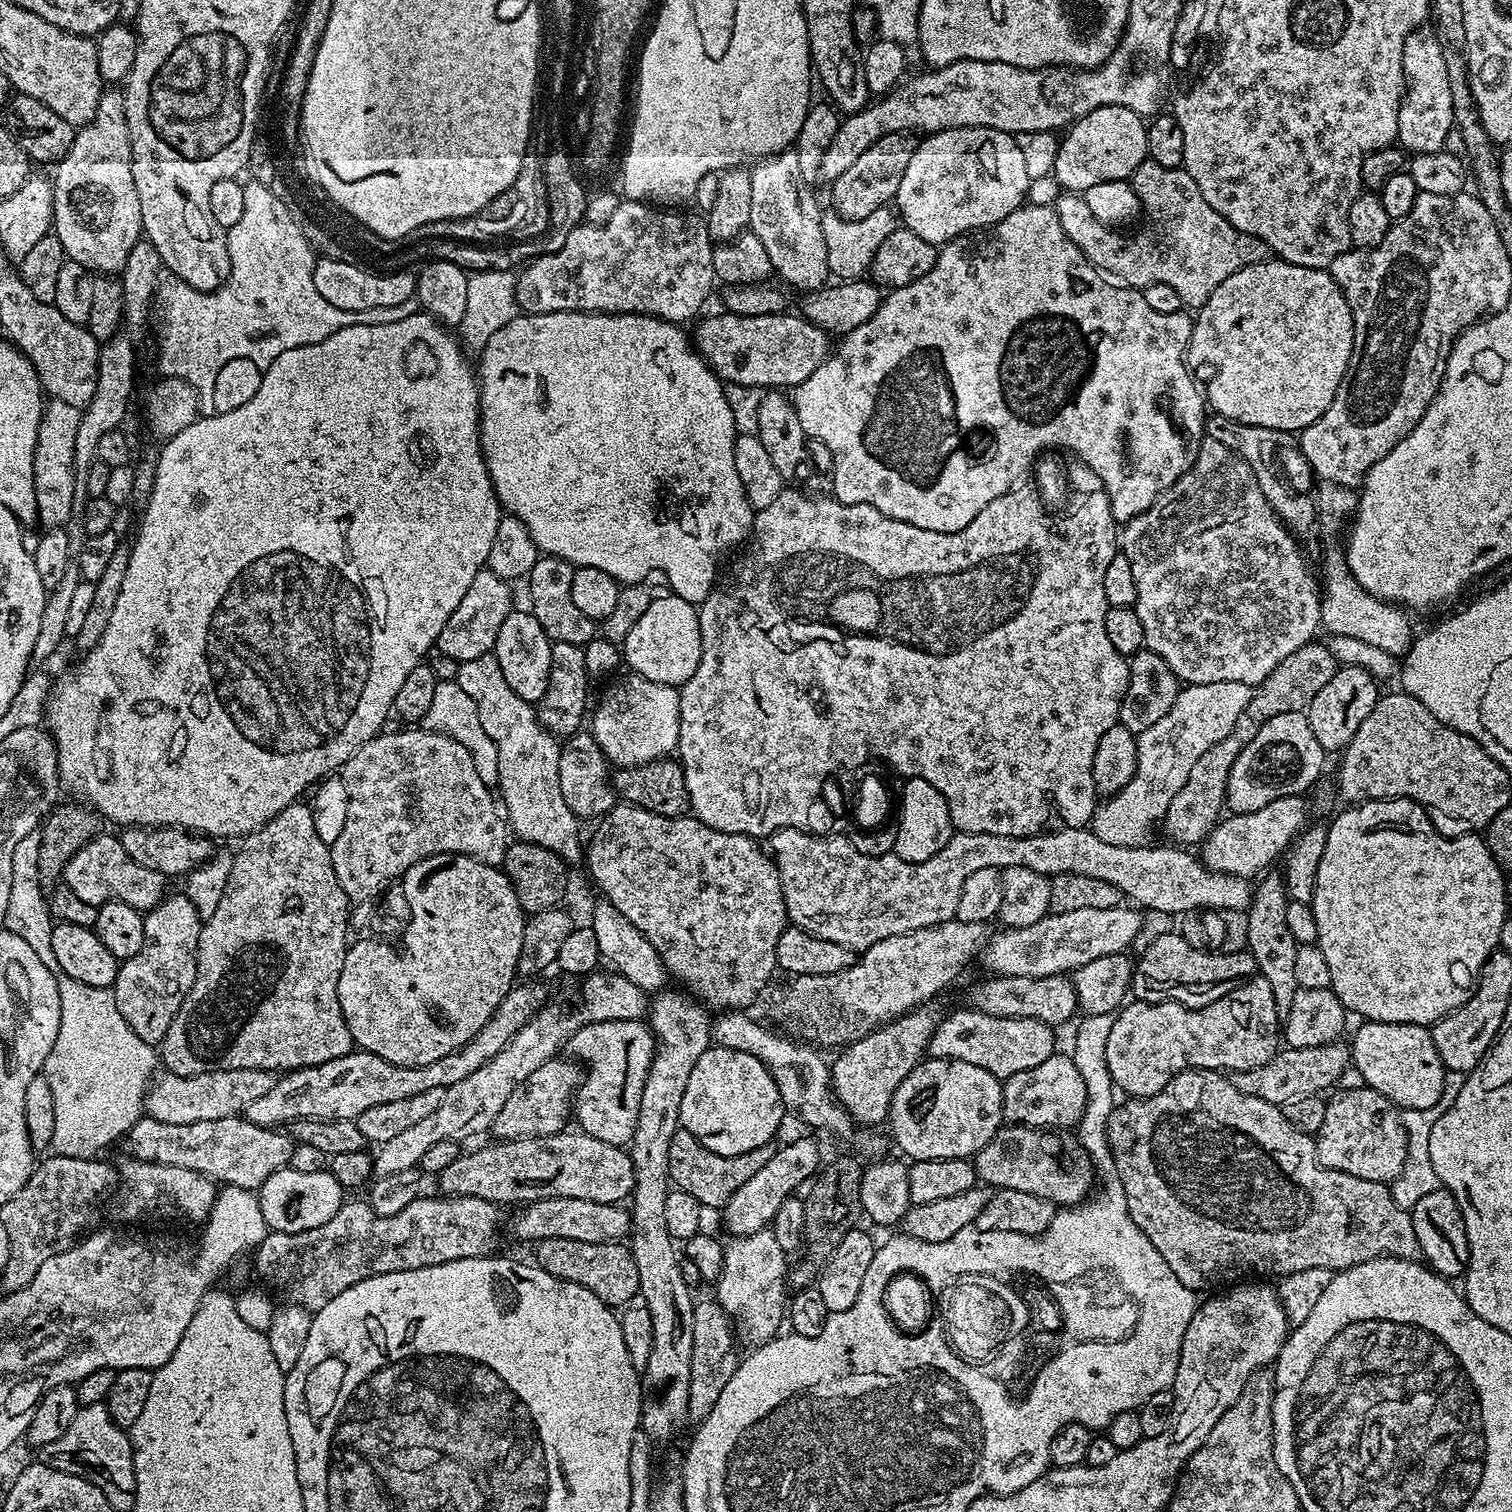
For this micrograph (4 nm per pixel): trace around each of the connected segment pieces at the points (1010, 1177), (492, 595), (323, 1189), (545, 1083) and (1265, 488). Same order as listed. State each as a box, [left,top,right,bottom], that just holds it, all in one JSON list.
[[974,1124,1094,1206],[435,570,514,662],[258,1166,346,1232],[490,1058,582,1141],[1204,414,1317,538]]

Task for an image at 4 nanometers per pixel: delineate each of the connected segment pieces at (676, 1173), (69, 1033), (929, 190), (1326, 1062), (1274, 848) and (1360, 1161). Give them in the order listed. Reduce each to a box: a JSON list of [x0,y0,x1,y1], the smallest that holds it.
[[668,1128,774,1209],[3,830,158,1157],[894,128,1029,246],[1230,1042,1350,1106],[1198,795,1310,877],[1314,1086,1409,1184]]

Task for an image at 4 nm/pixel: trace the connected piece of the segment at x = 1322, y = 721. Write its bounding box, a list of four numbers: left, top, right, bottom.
[1306,667,1378,753]

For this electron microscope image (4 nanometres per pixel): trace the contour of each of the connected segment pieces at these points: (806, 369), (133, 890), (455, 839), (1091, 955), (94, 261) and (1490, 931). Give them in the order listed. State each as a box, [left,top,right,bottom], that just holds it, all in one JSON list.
[[694,310,830,390],[62,834,166,913],[330,726,510,901],[982,907,1144,978],[52,91,143,273],[1311,800,1509,1026]]

